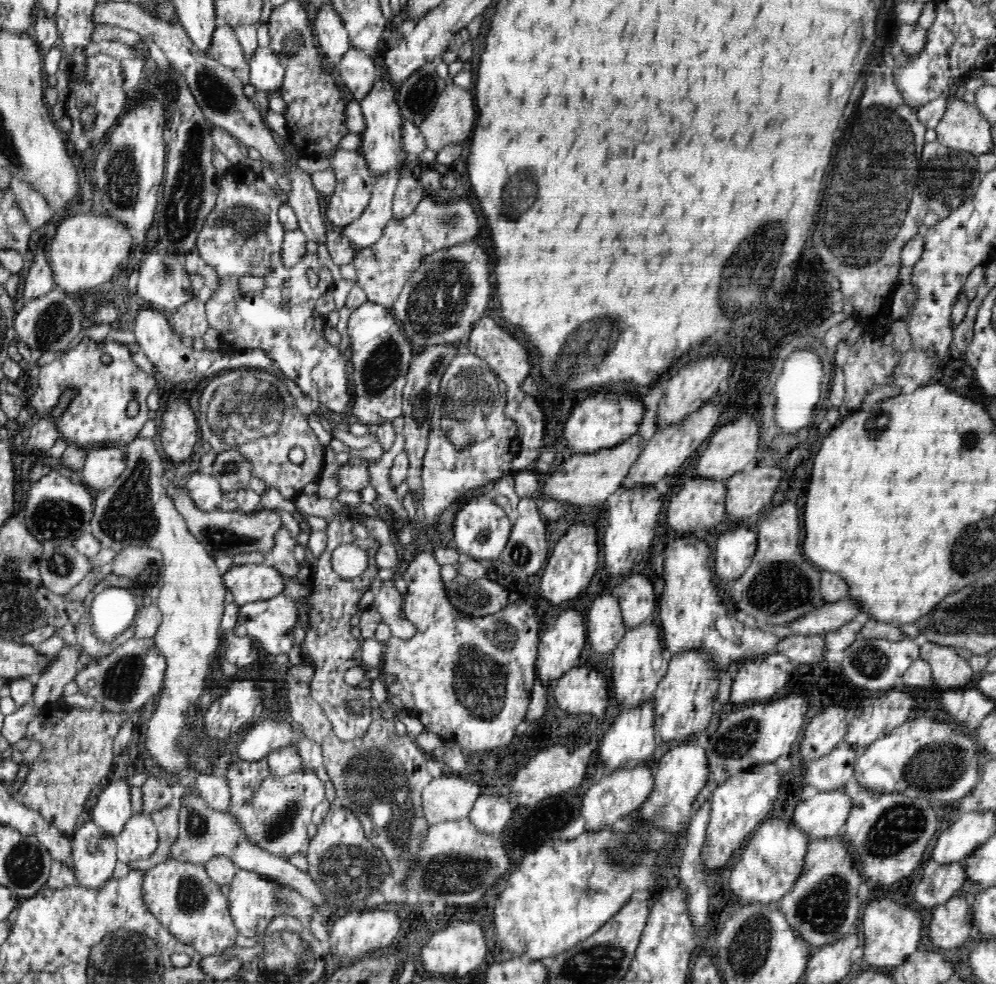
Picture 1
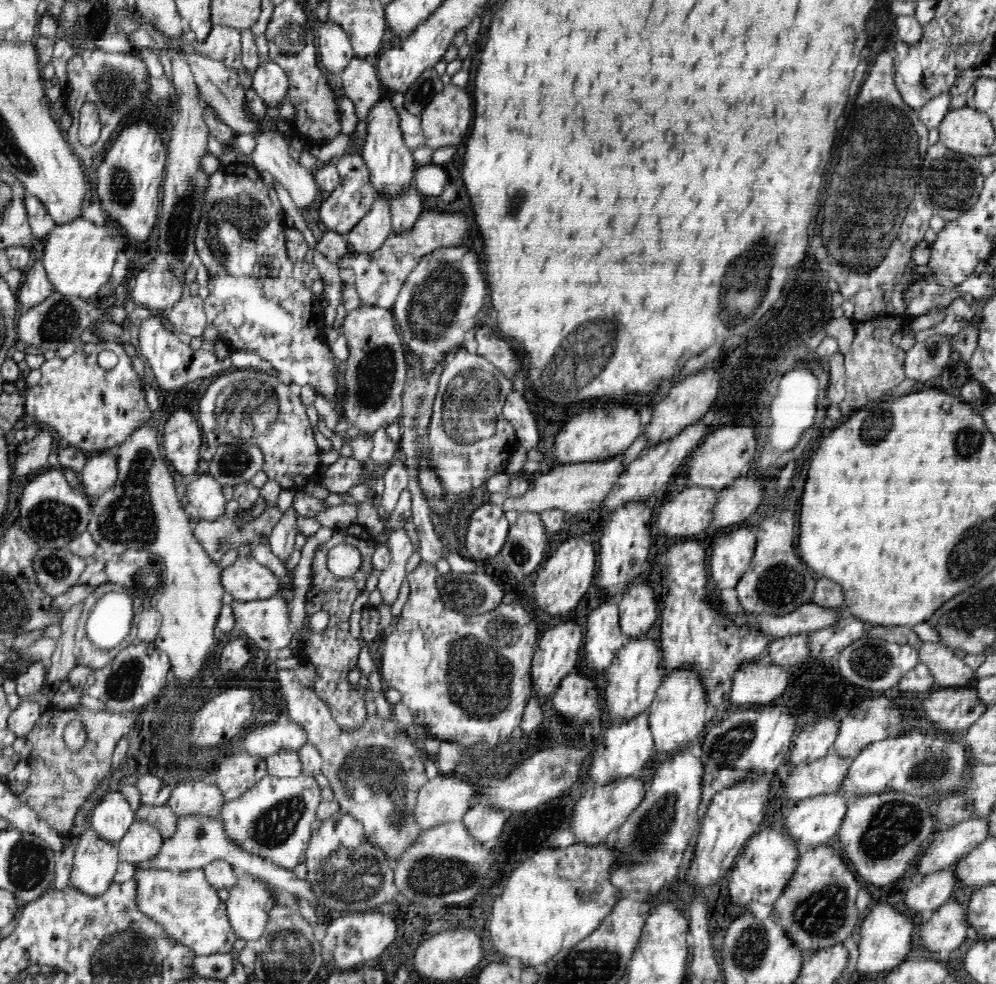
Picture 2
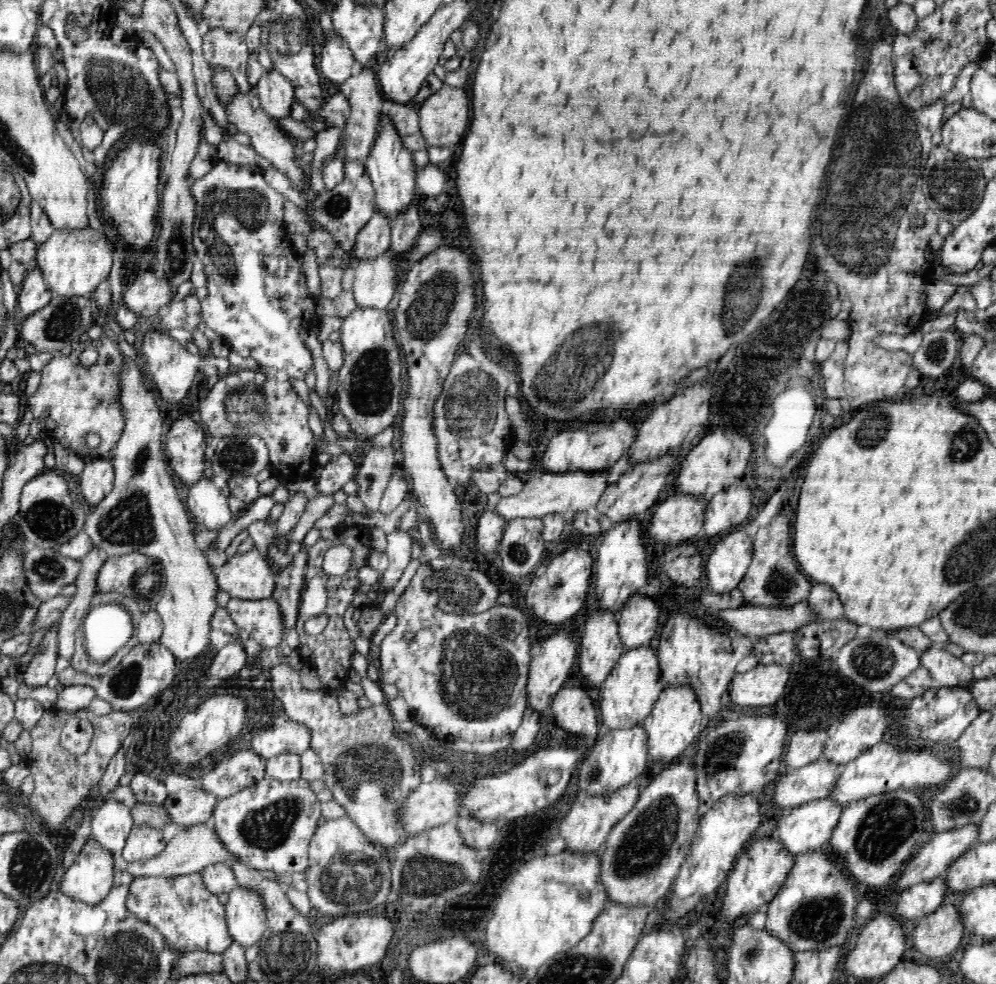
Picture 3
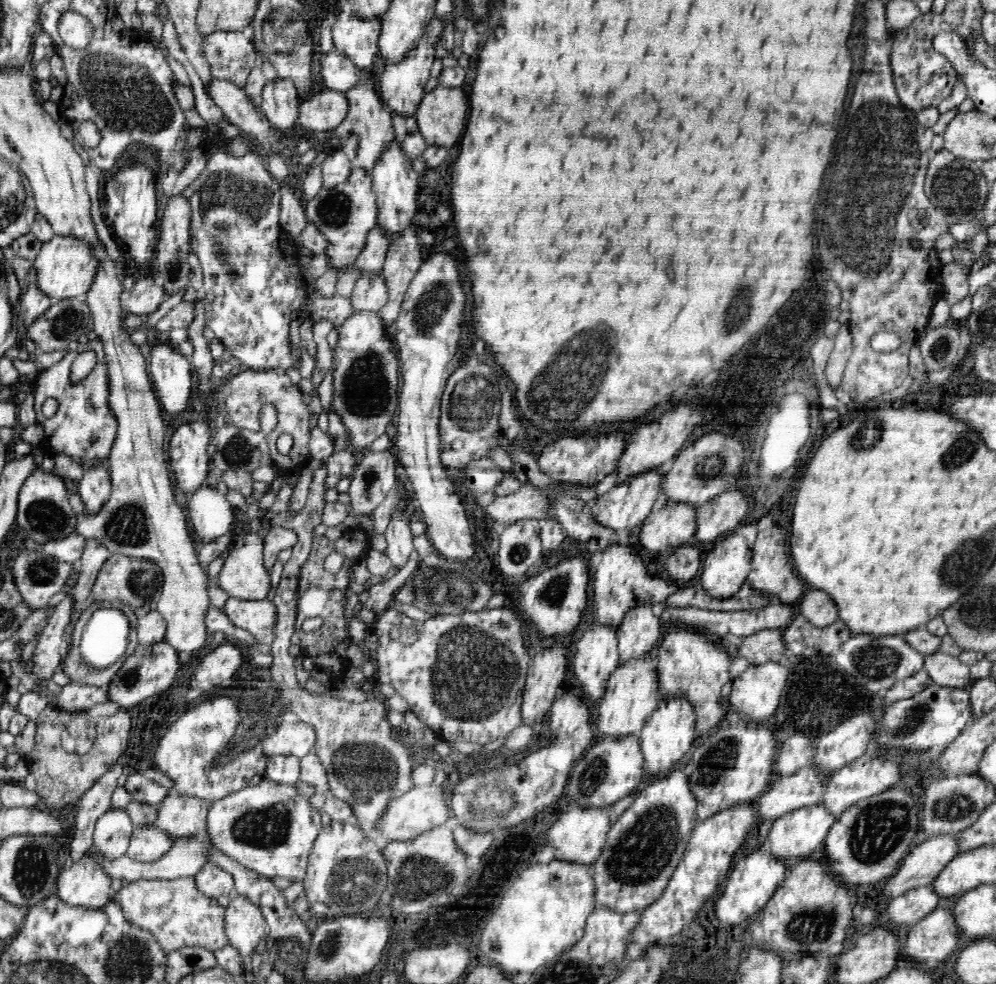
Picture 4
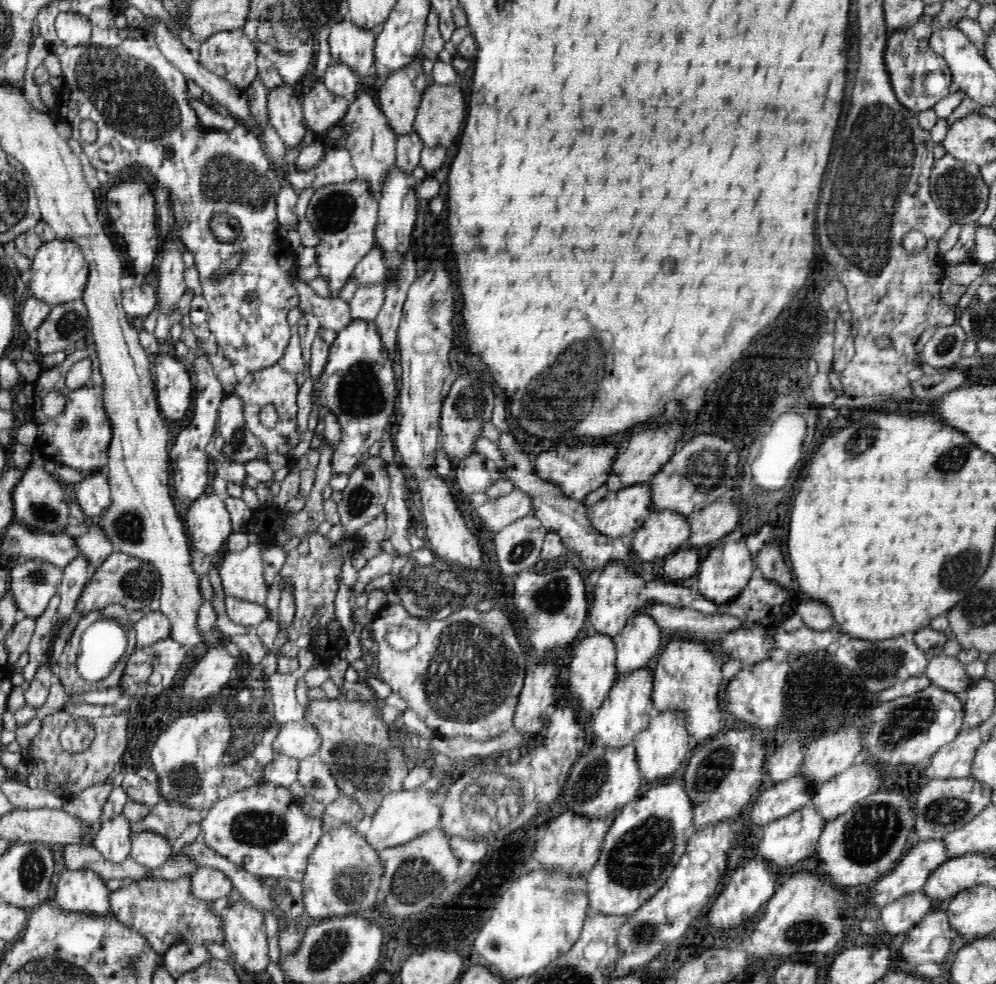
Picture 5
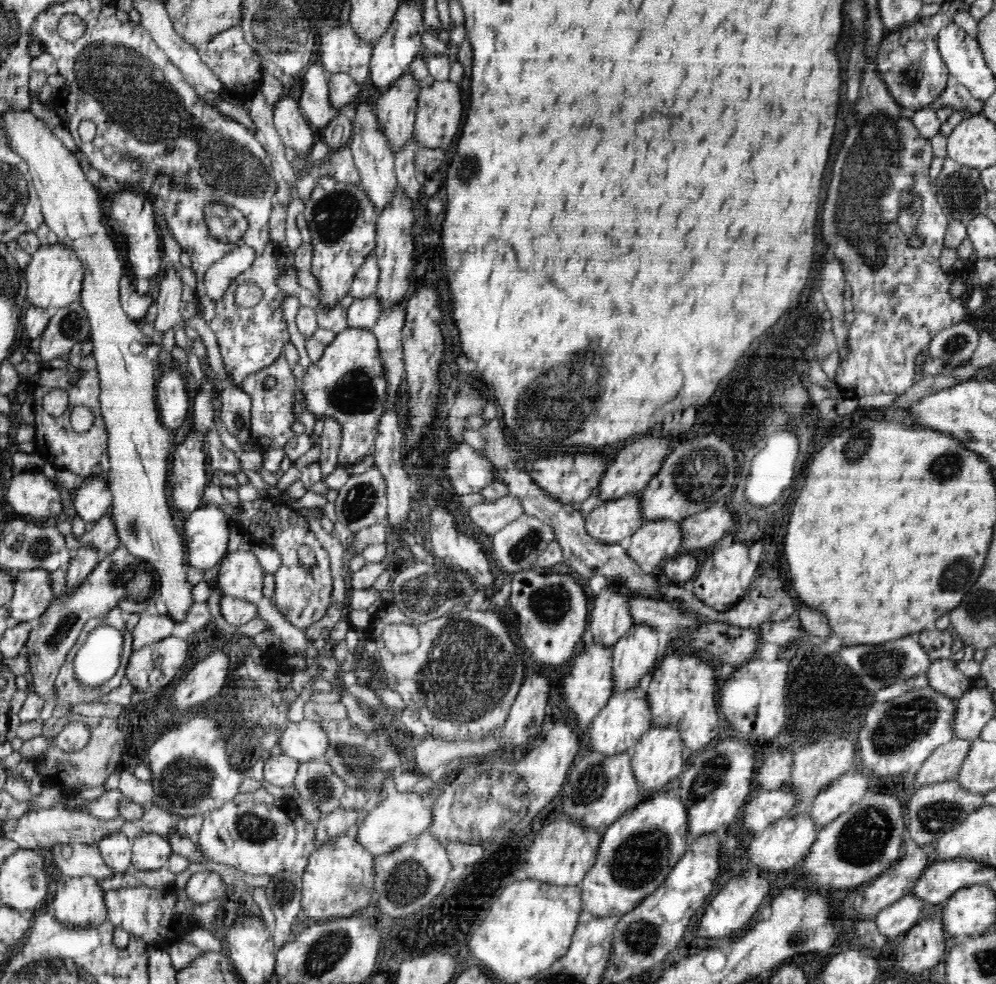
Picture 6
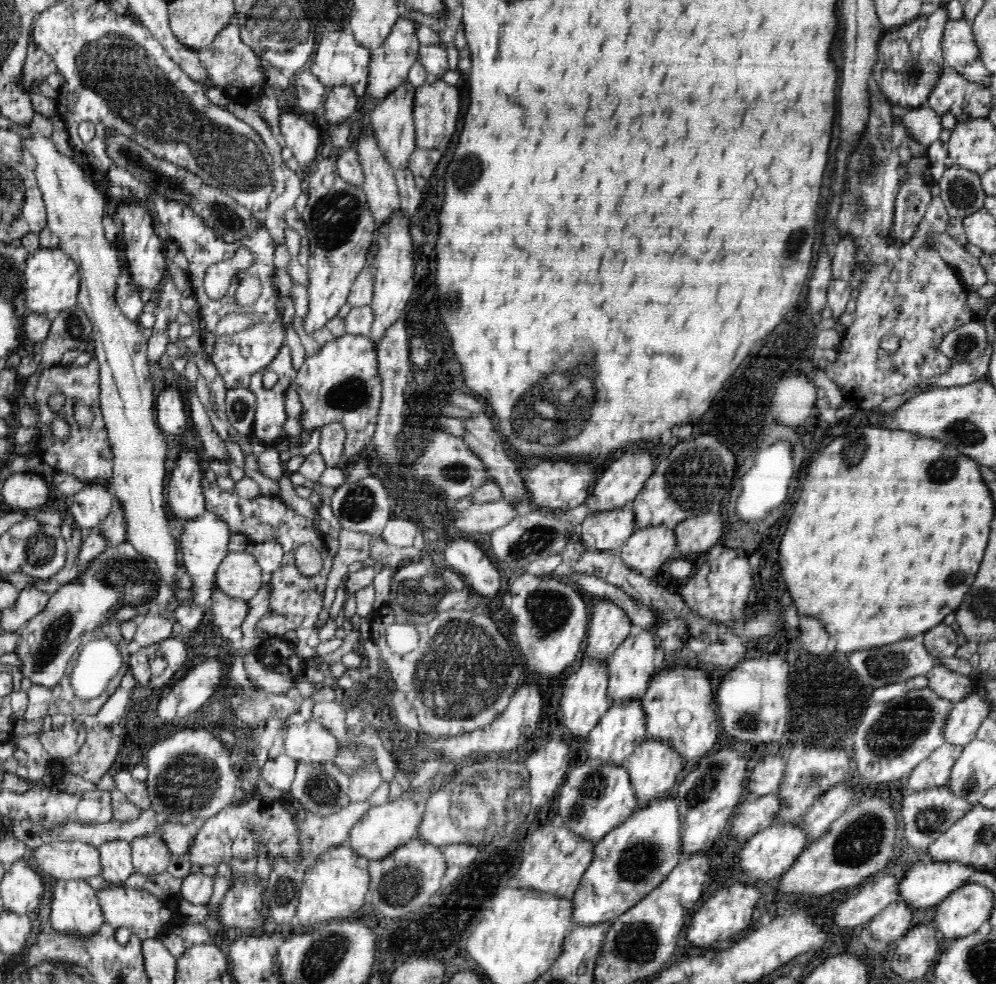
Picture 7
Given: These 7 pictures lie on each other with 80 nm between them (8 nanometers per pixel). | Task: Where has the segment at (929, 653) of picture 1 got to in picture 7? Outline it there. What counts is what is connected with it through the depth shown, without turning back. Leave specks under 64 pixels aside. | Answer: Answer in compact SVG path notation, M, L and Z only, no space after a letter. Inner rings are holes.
M935 665L927 674L928 688L938 697L951 703L957 703L972 693L970 676L953 672L944 666Z

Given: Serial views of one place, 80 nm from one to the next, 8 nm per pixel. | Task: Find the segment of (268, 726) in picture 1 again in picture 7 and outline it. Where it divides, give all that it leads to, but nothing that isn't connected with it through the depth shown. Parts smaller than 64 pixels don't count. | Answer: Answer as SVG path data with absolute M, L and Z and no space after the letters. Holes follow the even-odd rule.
M316 720L288 728L283 751L298 763L331 764L339 754L339 740Z

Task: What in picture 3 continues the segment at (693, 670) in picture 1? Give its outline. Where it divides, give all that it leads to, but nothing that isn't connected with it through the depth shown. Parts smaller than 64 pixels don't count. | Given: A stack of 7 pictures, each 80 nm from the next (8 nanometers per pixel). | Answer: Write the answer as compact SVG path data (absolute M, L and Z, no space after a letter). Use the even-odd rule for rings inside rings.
M672 686L664 688L659 699L655 702L655 708L641 722L644 727L645 746L650 750L650 756L654 762L674 762L678 758L689 754L694 748L696 740L702 736L704 723L702 722L700 705L692 689L685 686Z

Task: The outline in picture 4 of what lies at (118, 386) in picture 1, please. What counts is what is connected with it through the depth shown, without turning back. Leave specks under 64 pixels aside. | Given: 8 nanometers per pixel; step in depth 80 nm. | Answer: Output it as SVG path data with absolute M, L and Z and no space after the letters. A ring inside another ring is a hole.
M80 340L77 350L66 353L59 362L38 374L33 392L36 420L44 426L46 450L53 454L64 453L84 468L106 464L117 432L116 417L113 416L112 409L108 408L108 369L104 364L104 350L94 349L97 363L86 378L76 383L70 381L72 361L88 349L88 342ZM46 398L53 398L58 403L58 410L52 418L45 418L40 411Z

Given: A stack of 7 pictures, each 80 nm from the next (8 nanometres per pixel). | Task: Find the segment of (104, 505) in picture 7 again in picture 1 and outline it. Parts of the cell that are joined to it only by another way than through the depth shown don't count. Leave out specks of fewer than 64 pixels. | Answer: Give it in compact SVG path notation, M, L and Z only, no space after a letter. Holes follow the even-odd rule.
M104 447L100 450L87 451L80 477L82 483L95 493L111 487L124 468L123 449Z

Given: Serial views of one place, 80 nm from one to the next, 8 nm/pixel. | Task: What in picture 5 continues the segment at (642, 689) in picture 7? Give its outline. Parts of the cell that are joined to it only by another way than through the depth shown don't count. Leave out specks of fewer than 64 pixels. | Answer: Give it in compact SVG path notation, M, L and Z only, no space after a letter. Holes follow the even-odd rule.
M639 611L631 615L622 632L613 638L618 675L624 678L646 669L658 655L660 640L662 633L656 621Z

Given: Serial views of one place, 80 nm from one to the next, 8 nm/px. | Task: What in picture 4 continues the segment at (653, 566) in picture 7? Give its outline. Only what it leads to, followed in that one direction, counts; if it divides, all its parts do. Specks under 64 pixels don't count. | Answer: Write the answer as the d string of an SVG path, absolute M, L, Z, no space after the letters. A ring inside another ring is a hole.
M666 503L654 508L651 514L642 522L638 546L642 547L646 554L658 554L667 549L677 549L695 536L697 530L696 508L686 503Z

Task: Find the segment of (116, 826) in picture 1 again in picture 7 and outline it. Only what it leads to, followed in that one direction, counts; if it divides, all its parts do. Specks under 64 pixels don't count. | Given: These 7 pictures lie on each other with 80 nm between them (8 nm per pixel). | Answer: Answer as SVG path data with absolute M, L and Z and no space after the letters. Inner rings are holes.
M111 840L99 848L102 875L110 884L123 886L123 882L134 872L131 846L125 840Z

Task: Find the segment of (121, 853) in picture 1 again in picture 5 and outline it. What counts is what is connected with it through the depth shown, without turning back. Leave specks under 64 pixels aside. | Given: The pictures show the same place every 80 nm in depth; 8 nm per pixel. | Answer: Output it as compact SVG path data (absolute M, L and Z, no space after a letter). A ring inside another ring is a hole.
M148 831L131 833L130 856L140 865L159 868L172 854L172 842L161 834Z

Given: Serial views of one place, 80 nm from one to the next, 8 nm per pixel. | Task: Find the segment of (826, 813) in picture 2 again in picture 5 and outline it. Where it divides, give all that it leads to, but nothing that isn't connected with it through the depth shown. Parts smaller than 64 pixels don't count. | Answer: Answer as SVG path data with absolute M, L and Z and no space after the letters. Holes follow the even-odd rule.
M805 806L792 811L785 817L778 818L762 828L761 840L757 845L757 854L761 860L777 866L777 868L788 868L797 862L805 861L816 850L816 843L820 840L820 834L826 827L827 822L816 812L814 806Z

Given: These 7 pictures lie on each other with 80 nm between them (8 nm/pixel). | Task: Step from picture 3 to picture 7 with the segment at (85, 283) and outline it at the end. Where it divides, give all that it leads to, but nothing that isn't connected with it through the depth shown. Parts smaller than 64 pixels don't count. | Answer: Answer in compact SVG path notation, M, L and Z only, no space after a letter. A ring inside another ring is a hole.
M41 246L34 254L28 254L21 268L25 282L22 310L30 308L32 313L48 315L54 320L58 313L72 308L77 303L80 288L80 273L77 272L77 268L59 246L50 249Z

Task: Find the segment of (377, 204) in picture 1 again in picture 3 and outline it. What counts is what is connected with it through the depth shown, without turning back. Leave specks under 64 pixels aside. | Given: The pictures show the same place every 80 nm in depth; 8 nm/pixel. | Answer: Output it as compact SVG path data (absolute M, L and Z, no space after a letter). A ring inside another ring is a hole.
M376 210L358 231L352 250L352 258L354 261L359 260L359 262L371 261L390 246L391 222Z

